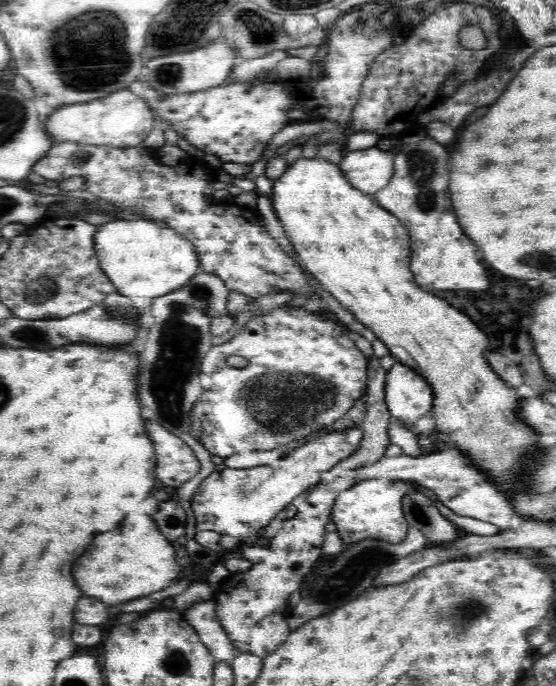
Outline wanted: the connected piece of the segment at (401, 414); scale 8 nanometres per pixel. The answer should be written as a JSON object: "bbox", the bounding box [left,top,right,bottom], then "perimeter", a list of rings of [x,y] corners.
{"bbox":[385,362,434,425],"perimeter":[[[396,362],[386,376],[385,401],[392,417],[412,425],[432,410],[434,394],[422,376]]]}

